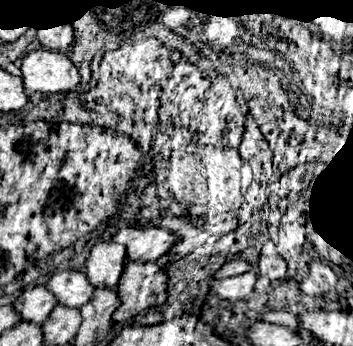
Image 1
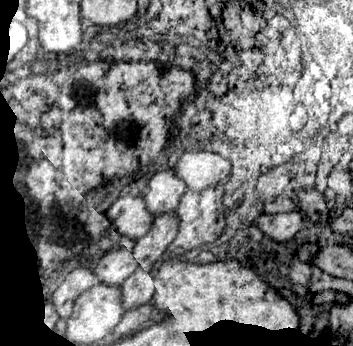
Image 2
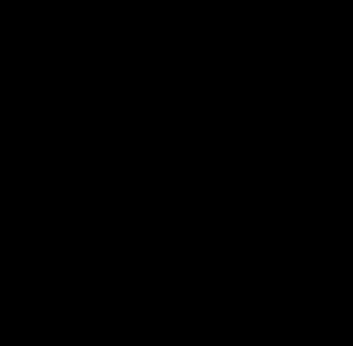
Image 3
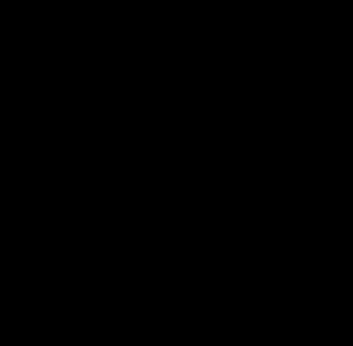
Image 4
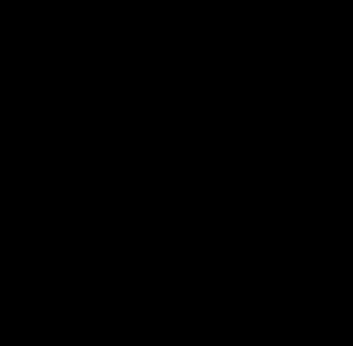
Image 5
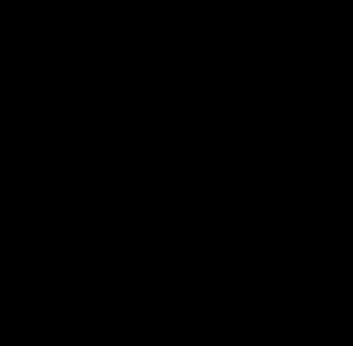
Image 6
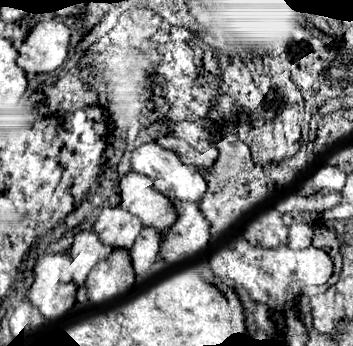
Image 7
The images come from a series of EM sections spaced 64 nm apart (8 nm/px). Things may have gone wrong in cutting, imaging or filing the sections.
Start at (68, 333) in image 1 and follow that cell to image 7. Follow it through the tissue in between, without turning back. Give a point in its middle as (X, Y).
(147, 251)

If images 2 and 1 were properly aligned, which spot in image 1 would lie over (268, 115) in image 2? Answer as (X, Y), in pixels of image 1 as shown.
(216, 178)

